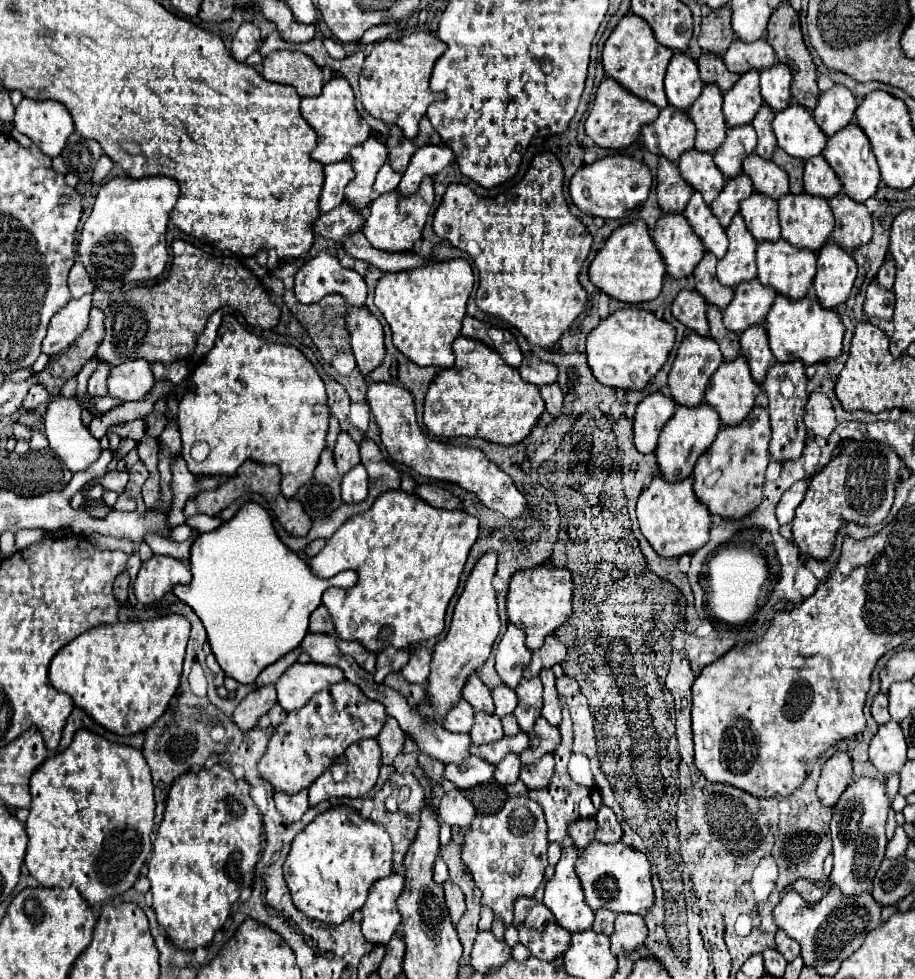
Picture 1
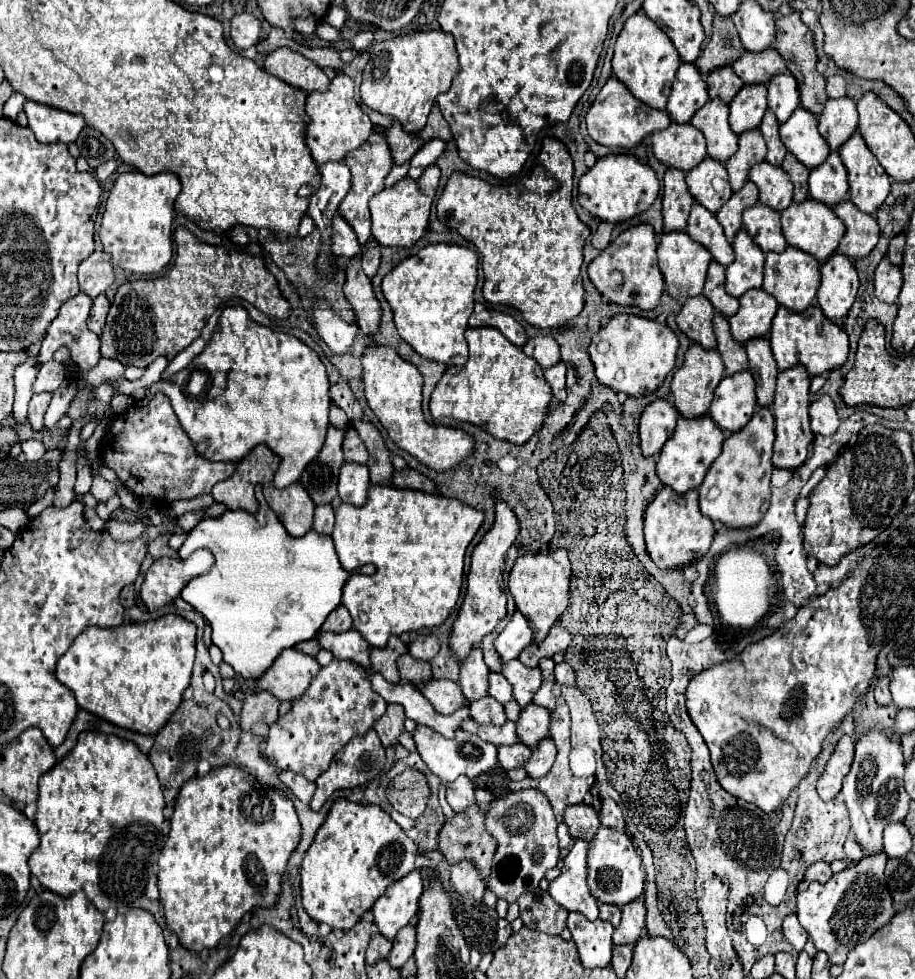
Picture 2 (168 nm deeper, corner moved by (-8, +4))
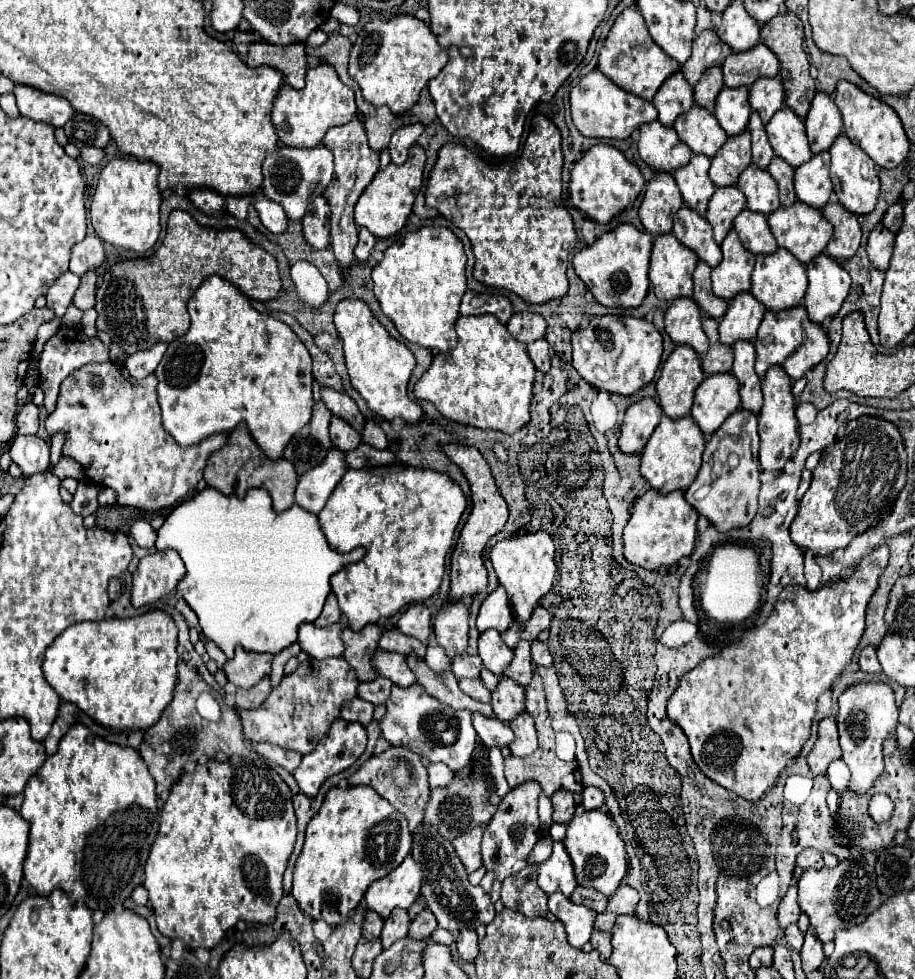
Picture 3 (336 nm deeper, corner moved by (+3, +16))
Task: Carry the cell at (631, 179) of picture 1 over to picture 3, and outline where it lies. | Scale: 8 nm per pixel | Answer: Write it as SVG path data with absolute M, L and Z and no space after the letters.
M596 144L574 164L568 190L574 208L584 212L590 220L608 224L620 210L628 208L640 196L642 186L644 176L636 164L628 162L618 148L608 144Z

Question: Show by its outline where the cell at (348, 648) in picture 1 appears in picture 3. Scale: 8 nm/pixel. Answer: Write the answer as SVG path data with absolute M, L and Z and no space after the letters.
M302 624L302 628L298 628L298 644L300 650L306 652L310 658L324 660L330 656L340 656L344 652L340 634L342 634L340 624L332 624L326 628Z

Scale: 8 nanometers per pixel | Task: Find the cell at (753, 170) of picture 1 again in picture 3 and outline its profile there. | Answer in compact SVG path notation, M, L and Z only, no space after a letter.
M750 164L738 178L738 188L746 196L746 206L752 208L754 212L760 214L772 214L774 210L780 208L778 200L778 186L774 178L766 172L760 170L758 166Z

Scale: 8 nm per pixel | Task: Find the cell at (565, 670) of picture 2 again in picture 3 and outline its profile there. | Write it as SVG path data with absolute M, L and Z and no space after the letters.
M540 640L532 642L532 660L538 666L552 666L552 656L550 656L548 646L544 642L540 642Z

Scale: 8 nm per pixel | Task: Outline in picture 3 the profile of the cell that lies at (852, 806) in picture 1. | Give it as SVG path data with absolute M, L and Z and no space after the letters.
M860 682L848 686L838 698L838 730L840 730L840 748L842 760L848 764L850 776L850 790L866 792L874 786L876 778L884 772L882 760L882 742L890 730L898 724L898 706L894 702L894 690L886 682Z

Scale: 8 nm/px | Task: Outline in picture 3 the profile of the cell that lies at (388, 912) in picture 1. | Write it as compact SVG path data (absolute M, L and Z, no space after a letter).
M406 856L396 870L370 884L364 896L366 904L370 910L376 910L382 918L388 918L394 908L408 910L420 896L420 882L420 864L412 856Z

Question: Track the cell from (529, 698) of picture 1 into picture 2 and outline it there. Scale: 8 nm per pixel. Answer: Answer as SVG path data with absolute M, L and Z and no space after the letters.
M519 660L503 664L503 676L513 684L513 694L521 708L529 706L533 702L537 688L541 688L541 670L525 668Z

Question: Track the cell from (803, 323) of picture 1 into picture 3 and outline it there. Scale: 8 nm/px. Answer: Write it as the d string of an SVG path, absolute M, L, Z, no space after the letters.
M796 306L782 312L766 312L764 320L758 328L758 336L754 340L756 348L756 374L764 378L766 370L770 366L780 366L792 380L800 380L810 368L814 368L818 362L822 362L828 354L828 336L826 332L808 320L806 308Z

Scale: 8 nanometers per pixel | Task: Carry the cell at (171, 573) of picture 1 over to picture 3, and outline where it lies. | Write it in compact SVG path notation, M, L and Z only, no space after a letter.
M164 550L144 556L132 574L132 606L142 608L160 600L176 590L182 576L186 570L176 552Z

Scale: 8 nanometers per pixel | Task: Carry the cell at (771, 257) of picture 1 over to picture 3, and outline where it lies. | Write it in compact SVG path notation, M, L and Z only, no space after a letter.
M778 248L774 254L756 256L756 268L752 272L752 294L758 302L764 304L766 310L782 312L794 306L800 306L806 292L806 268L800 260L796 260L788 250Z

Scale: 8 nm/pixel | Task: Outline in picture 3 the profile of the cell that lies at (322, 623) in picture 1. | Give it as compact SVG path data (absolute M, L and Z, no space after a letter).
M330 594L330 596L326 598L326 604L324 604L322 614L314 620L314 624L318 624L318 626L330 626L330 624L340 622L340 618L342 618L342 612L340 612L338 600L336 600L334 594Z

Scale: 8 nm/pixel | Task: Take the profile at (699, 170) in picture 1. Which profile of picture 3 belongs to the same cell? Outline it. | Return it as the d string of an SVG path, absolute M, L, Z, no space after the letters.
M696 154L684 168L674 172L674 180L682 192L686 206L698 212L700 216L704 216L708 208L708 200L716 190L708 176L708 168L710 168L710 160L702 154Z

